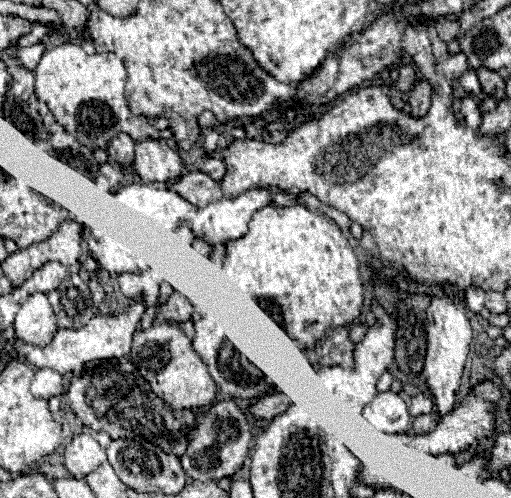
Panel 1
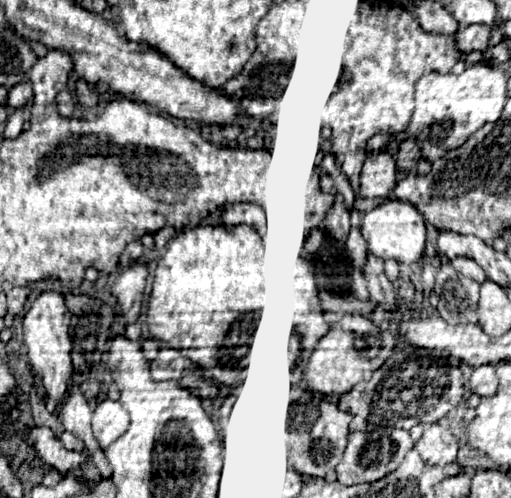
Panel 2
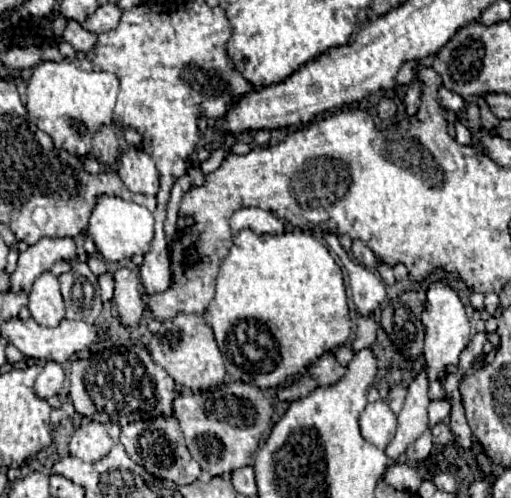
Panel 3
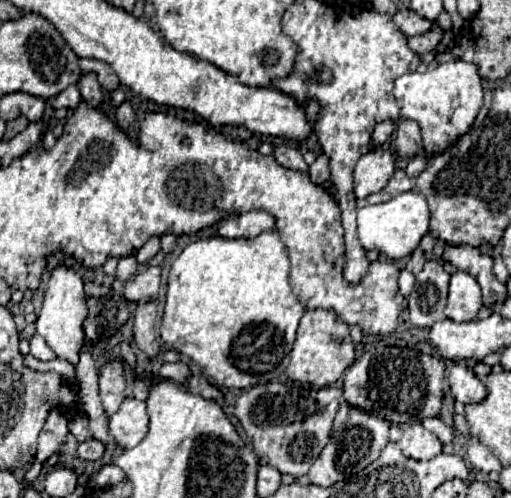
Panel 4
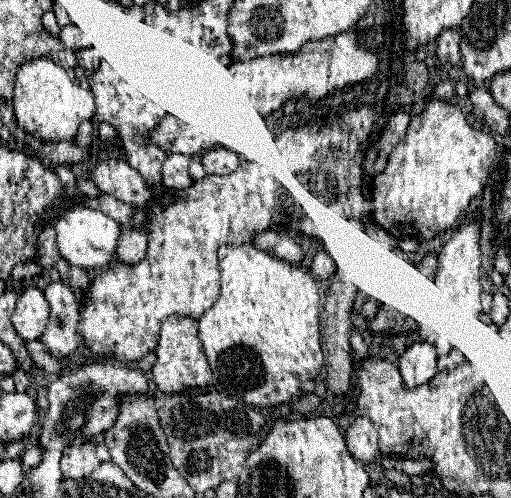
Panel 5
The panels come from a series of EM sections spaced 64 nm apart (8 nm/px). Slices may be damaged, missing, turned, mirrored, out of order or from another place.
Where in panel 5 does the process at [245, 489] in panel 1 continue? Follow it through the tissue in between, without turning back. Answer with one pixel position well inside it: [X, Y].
[227, 493]

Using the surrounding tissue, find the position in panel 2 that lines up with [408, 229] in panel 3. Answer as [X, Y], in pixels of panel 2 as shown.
[77, 225]

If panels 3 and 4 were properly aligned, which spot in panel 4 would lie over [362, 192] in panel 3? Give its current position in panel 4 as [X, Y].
[148, 192]

